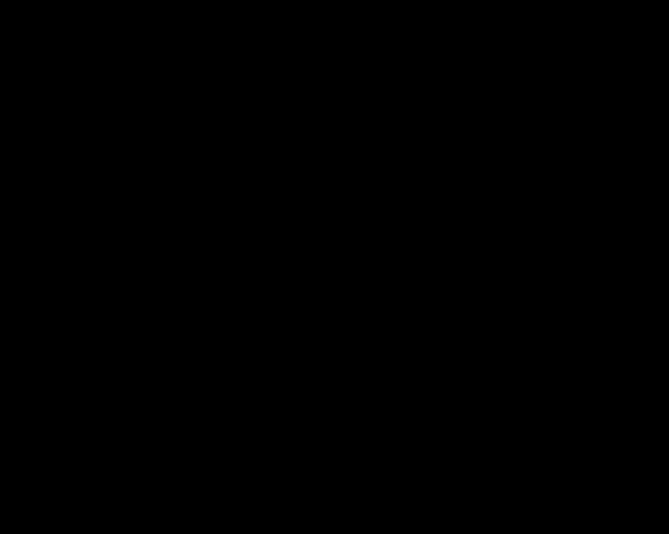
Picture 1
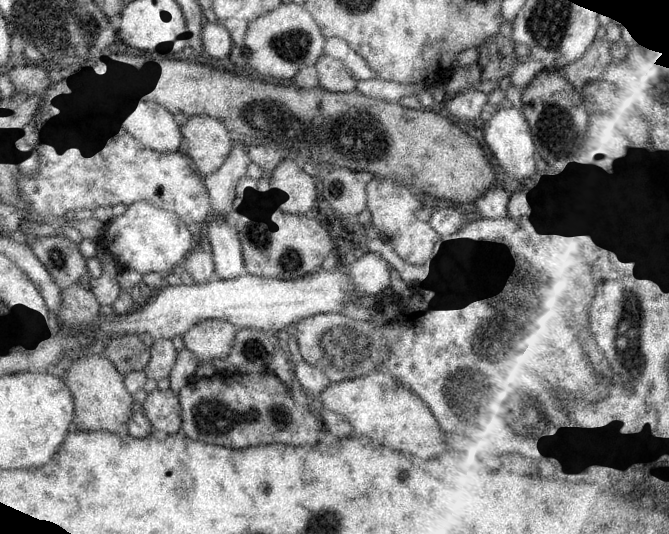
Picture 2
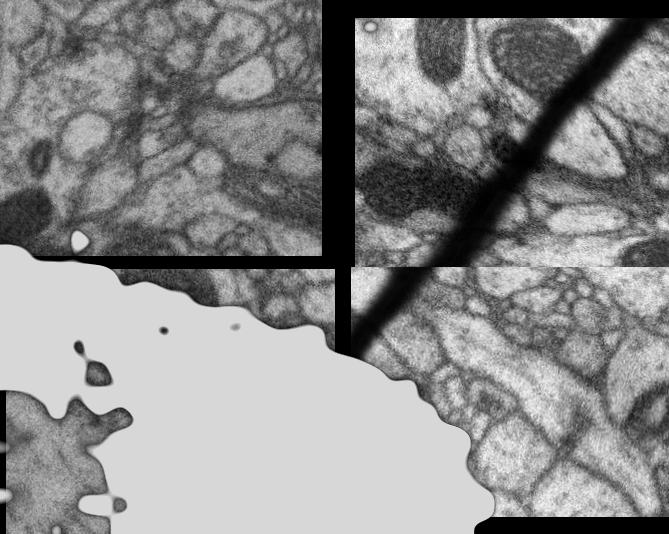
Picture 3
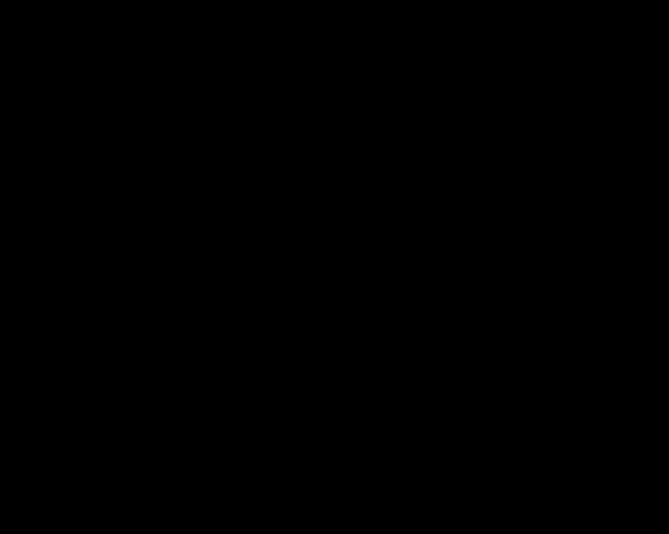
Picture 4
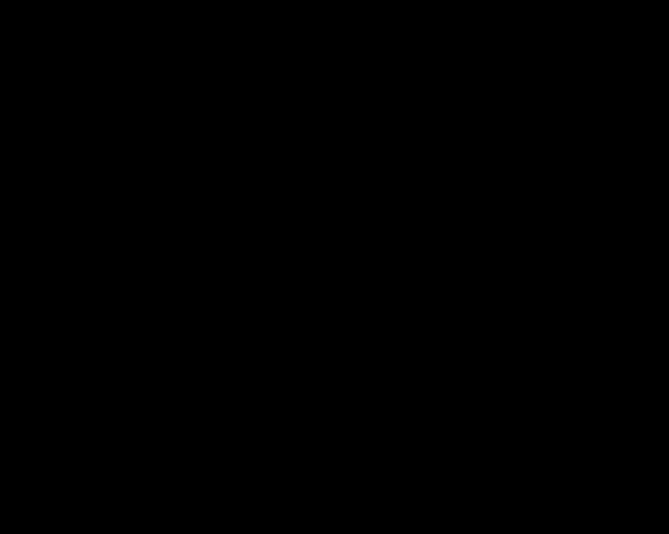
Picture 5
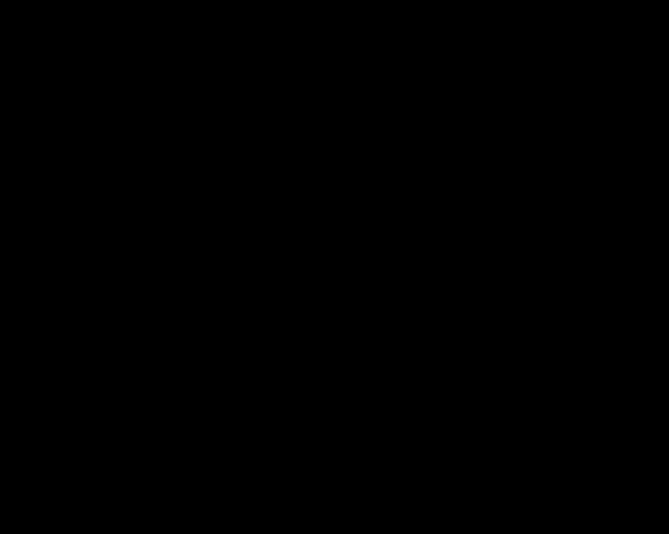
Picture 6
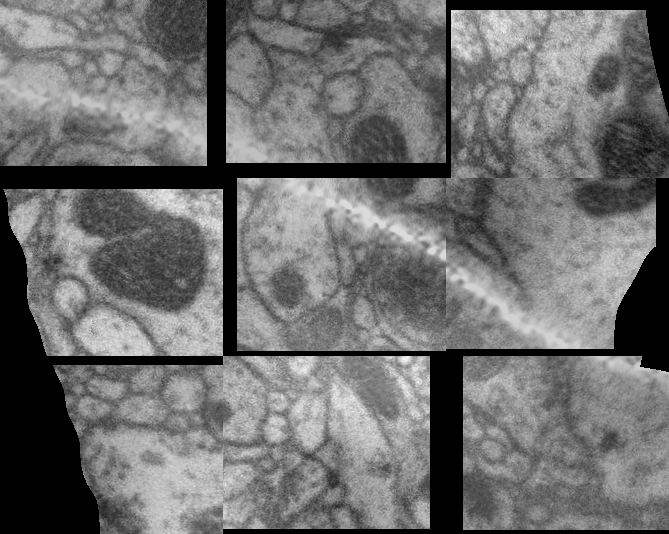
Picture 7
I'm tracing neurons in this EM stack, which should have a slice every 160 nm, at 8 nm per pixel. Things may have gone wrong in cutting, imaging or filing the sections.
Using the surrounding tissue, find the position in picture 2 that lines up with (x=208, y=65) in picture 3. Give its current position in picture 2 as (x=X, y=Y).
(x=552, y=131)

